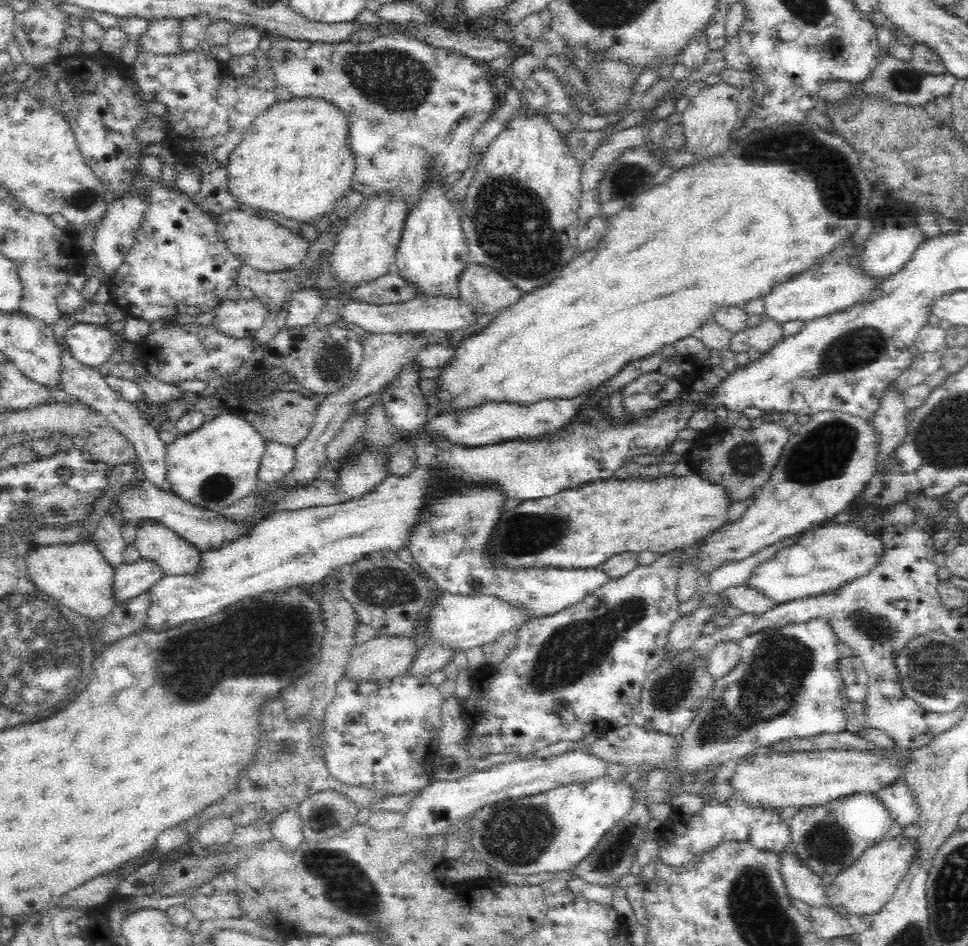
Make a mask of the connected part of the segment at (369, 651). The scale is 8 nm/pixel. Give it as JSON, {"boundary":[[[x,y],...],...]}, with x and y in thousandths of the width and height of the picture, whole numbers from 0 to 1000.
{"boundary":[[[390,672],[368,683],[356,710],[371,720],[413,715],[431,693],[427,673]]]}

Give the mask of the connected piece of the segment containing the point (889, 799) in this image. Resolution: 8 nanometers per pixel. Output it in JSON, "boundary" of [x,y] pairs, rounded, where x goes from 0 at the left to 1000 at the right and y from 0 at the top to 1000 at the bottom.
{"boundary":[[[926,823],[918,830],[909,832],[905,839],[917,855],[919,865],[933,875],[948,867],[948,850],[935,823]]]}

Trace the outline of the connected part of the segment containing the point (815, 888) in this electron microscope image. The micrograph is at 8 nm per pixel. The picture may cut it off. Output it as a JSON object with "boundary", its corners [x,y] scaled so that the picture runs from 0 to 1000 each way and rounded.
{"boundary":[[[815,895],[806,902],[806,921],[815,947],[829,951],[838,960],[849,960],[853,955],[853,936],[837,922],[817,901]]]}

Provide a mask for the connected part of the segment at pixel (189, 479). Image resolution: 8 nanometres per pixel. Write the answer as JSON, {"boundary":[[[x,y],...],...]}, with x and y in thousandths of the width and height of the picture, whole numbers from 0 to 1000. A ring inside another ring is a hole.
{"boundary":[[[227,438],[198,457],[191,460],[185,459],[170,471],[169,486],[173,495],[170,506],[177,519],[190,531],[225,542],[228,538],[254,526],[260,517],[265,515],[265,499],[273,477],[274,465],[259,448],[244,438]]]}

